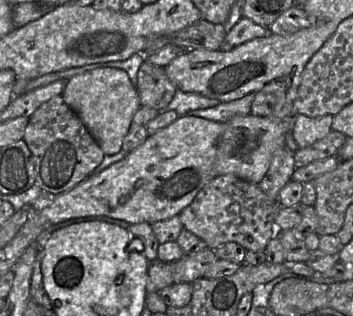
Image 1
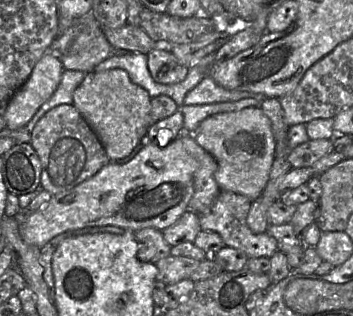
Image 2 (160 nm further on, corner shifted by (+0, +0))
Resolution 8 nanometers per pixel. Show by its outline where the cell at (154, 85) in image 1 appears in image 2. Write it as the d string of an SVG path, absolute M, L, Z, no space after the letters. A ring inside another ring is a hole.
M156 45L147 54L147 67L154 81L166 85L183 81L189 71L171 53L170 46L164 45Z

